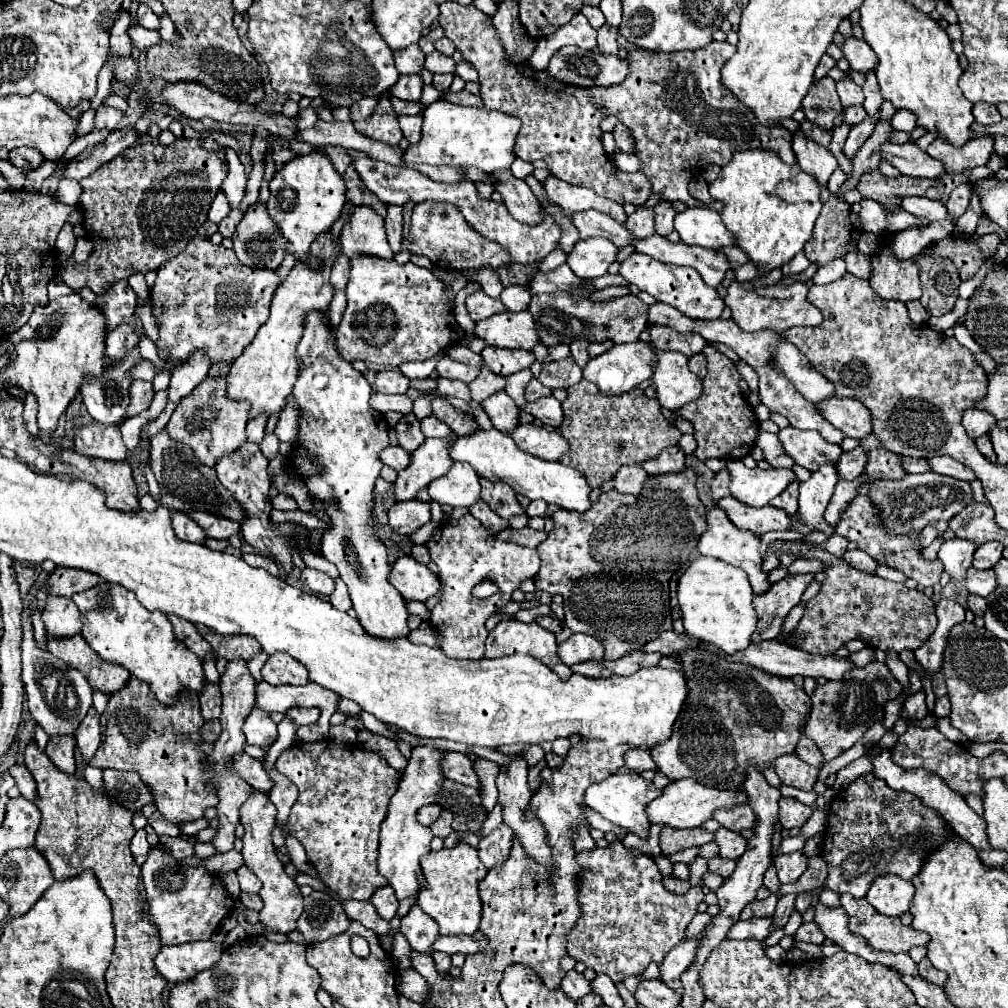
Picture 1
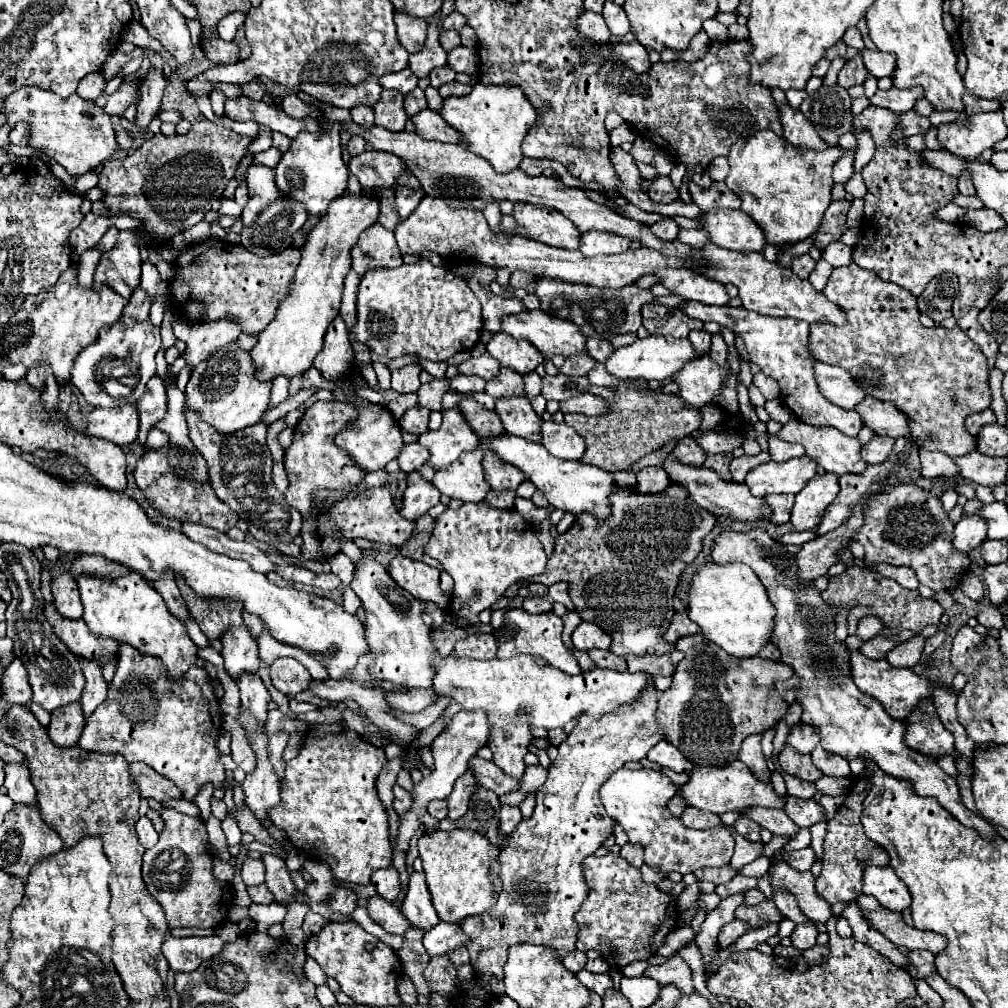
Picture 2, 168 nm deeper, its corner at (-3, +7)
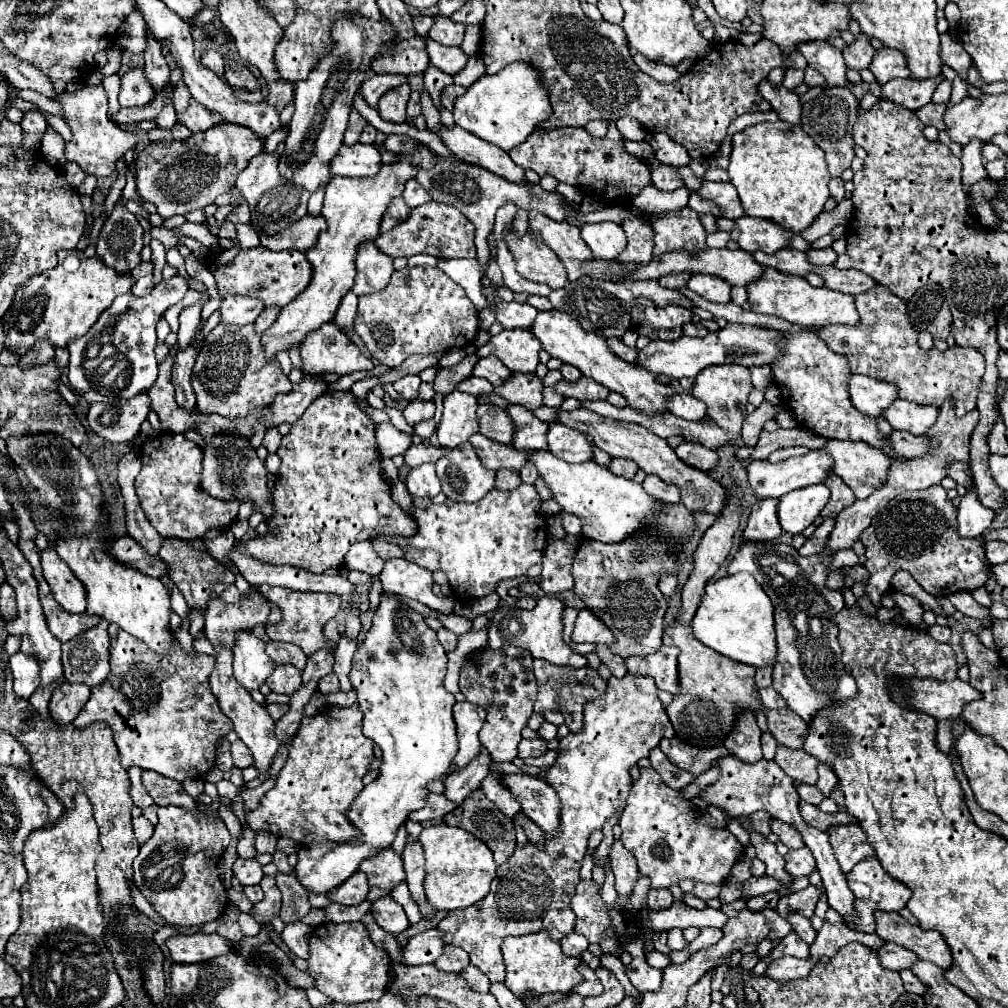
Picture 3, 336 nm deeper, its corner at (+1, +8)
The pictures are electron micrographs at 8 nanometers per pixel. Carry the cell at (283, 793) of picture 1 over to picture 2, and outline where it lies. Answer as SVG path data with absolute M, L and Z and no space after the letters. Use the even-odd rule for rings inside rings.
M277 732L277 734L273 734L271 738L269 738L269 756L271 756L271 762L275 764L273 768L275 768L275 772L277 772L277 776L281 778L281 782L283 782L283 776L285 776L285 762L283 762L283 750L285 750L285 746L287 746L287 740L289 740L289 734L287 732Z

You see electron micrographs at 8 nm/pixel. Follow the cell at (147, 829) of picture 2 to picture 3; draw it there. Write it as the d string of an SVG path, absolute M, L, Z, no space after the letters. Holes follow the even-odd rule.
M135 817L133 819L133 831L135 831L135 839L139 843L145 843L153 835L153 829L155 827L145 817Z

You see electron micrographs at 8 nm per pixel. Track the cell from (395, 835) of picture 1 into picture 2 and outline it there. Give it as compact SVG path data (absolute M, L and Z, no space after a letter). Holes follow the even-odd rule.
M459 710L453 720L451 726L447 726L445 732L441 732L433 744L431 744L431 752L433 752L433 760L435 766L429 772L429 776L421 778L419 782L415 782L415 790L411 792L413 796L413 808L411 812L407 812L401 820L399 820L399 836L397 836L397 848L407 852L409 848L409 838L419 830L421 820L417 818L419 814L427 814L425 804L429 804L429 800L435 798L447 798L455 780L469 768L469 760L477 754L479 748L483 748L487 744L487 736L489 736L489 722L487 722L487 714L483 710Z

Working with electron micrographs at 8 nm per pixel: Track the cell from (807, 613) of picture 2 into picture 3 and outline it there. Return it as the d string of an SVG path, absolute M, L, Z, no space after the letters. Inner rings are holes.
M745 541L727 567L727 573L739 573L739 571L751 573L757 579L757 583L761 583L761 587L765 589L765 593L775 605L777 659L775 659L775 671L773 671L773 687L787 701L789 709L795 711L805 723L811 723L813 713L817 715L819 709L825 709L829 705L839 705L841 701L853 699L853 695L857 695L855 679L853 675L849 675L849 671L845 671L845 665L841 663L841 647L837 643L837 625L833 625L831 621L831 615L841 611L845 607L845 601L843 601L841 591L831 591L825 587L829 563L831 563L831 557L825 557L825 555L803 557L791 545L783 545L775 541L761 541L761 543ZM797 613L801 613L801 625L793 625L793 619Z

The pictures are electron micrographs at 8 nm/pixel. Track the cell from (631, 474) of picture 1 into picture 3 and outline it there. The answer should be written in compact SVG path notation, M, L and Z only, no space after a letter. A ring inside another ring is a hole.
M647 475L647 477L645 477L643 489L645 489L651 497L655 497L655 499L659 499L659 501L663 501L663 503L679 503L679 501L681 501L681 499L679 499L679 489L677 489L675 485L663 483L663 481L657 479L655 475Z

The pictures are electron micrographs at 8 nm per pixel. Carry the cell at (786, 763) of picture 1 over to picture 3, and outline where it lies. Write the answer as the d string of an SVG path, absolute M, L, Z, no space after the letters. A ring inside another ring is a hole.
M777 747L777 755L775 755L775 763L795 781L799 783L817 783L817 759L813 755L809 755L807 751L799 749L787 749L787 747Z

